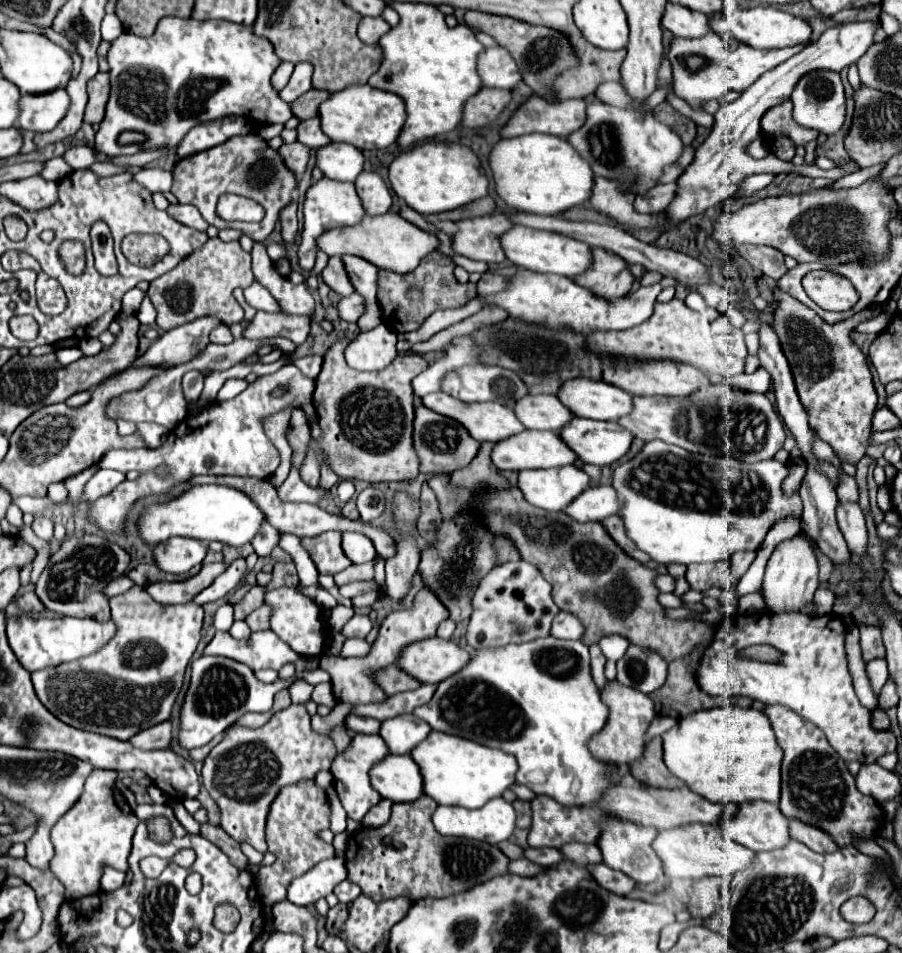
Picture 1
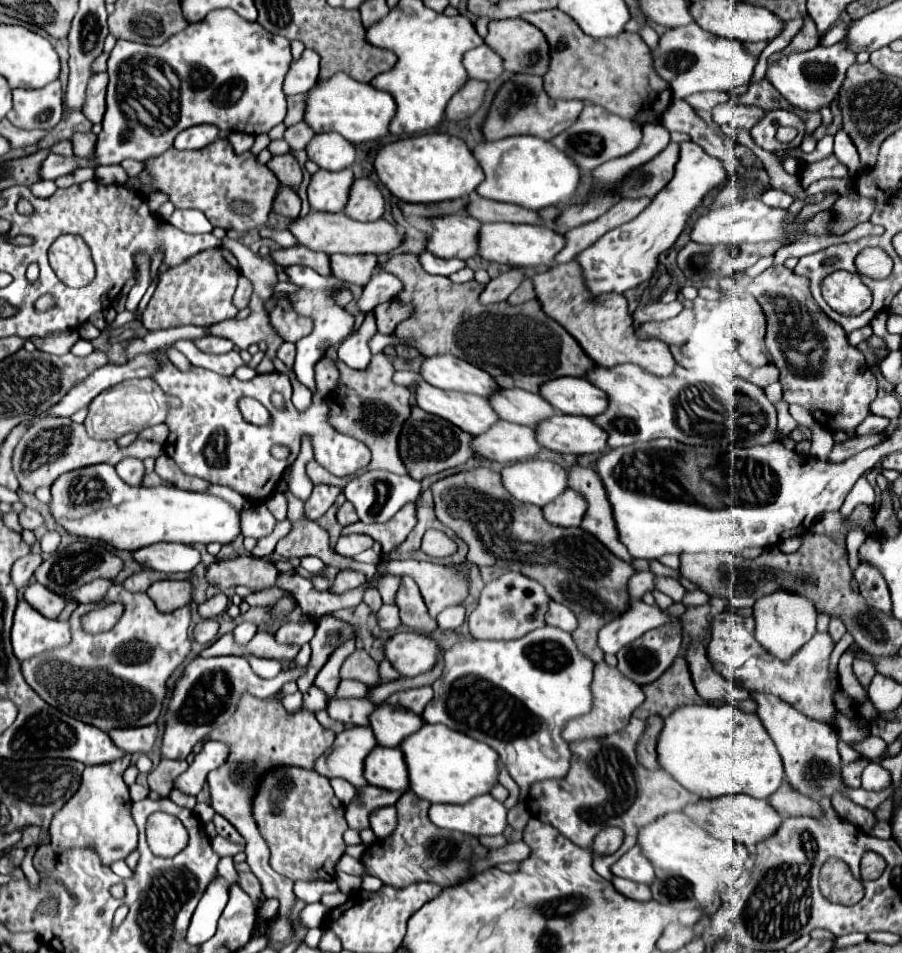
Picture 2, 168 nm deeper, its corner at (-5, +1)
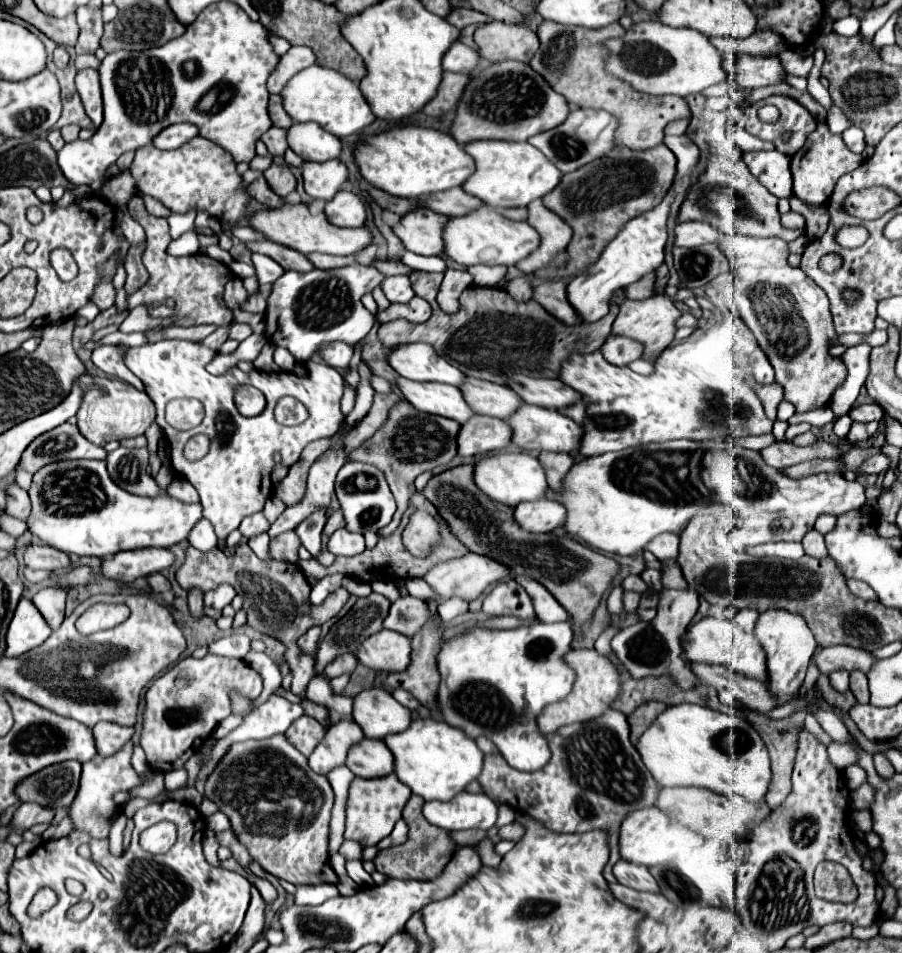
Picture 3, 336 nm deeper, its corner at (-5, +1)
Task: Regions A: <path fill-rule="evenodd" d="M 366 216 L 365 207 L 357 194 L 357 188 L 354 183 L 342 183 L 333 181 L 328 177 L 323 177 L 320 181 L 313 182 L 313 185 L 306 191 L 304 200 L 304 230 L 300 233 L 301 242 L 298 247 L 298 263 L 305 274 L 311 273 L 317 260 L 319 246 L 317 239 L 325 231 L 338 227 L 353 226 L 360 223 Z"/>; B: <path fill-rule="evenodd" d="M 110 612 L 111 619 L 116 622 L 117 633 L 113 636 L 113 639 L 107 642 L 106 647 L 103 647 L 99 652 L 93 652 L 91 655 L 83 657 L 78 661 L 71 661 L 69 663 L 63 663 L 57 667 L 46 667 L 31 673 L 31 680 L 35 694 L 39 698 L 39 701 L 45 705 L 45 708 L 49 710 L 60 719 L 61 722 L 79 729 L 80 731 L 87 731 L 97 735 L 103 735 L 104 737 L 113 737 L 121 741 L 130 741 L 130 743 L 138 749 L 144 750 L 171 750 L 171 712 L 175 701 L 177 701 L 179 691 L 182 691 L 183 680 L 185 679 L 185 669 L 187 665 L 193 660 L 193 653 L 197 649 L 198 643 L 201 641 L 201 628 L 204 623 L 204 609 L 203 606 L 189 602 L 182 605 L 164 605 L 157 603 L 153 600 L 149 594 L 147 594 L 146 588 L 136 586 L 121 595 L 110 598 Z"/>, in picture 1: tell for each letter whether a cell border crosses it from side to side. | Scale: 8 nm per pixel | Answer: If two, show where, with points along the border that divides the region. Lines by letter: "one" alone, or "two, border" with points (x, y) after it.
A: one
B: two, border (168, 720), (140, 730), (130, 740)

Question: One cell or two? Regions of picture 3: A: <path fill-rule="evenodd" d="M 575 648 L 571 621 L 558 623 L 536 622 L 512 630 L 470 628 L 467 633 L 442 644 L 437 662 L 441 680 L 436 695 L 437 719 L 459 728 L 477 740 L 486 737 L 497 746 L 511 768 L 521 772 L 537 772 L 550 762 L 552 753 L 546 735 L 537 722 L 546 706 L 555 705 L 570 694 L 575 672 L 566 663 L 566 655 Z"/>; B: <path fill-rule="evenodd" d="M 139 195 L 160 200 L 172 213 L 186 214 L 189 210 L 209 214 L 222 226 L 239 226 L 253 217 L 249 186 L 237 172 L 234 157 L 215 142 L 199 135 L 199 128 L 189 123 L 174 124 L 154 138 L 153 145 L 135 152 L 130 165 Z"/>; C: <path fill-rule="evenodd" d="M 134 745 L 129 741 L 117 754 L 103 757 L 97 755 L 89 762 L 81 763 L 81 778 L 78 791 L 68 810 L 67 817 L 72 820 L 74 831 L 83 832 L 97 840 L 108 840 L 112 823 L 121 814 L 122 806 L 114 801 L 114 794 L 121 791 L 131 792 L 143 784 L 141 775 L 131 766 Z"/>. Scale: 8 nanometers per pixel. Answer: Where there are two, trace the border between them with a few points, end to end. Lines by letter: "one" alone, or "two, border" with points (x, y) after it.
A: one
B: two, border (199, 135), (192, 137), (183, 145), (170, 149), (162, 149), (153, 145)
C: one

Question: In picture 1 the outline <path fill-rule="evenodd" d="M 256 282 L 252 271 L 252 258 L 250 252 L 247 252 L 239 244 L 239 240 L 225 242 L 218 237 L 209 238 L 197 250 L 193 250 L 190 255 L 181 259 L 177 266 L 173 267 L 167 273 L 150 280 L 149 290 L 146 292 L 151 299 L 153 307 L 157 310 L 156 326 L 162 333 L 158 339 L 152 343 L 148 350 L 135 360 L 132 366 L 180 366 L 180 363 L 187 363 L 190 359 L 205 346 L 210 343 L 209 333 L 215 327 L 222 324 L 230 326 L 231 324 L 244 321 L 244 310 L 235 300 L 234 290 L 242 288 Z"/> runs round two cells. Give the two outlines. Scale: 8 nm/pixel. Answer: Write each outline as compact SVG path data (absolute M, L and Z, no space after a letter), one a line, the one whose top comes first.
M218 237L209 238L197 250L181 259L167 273L150 280L146 292L157 310L156 326L161 332L180 327L204 316L217 316L225 325L244 321L244 310L235 300L234 290L256 282L252 271L252 258L239 244L239 240L225 242Z
M208 315L163 331L132 366L180 366L180 363L187 363L205 349L210 343L209 333L221 324L221 318Z

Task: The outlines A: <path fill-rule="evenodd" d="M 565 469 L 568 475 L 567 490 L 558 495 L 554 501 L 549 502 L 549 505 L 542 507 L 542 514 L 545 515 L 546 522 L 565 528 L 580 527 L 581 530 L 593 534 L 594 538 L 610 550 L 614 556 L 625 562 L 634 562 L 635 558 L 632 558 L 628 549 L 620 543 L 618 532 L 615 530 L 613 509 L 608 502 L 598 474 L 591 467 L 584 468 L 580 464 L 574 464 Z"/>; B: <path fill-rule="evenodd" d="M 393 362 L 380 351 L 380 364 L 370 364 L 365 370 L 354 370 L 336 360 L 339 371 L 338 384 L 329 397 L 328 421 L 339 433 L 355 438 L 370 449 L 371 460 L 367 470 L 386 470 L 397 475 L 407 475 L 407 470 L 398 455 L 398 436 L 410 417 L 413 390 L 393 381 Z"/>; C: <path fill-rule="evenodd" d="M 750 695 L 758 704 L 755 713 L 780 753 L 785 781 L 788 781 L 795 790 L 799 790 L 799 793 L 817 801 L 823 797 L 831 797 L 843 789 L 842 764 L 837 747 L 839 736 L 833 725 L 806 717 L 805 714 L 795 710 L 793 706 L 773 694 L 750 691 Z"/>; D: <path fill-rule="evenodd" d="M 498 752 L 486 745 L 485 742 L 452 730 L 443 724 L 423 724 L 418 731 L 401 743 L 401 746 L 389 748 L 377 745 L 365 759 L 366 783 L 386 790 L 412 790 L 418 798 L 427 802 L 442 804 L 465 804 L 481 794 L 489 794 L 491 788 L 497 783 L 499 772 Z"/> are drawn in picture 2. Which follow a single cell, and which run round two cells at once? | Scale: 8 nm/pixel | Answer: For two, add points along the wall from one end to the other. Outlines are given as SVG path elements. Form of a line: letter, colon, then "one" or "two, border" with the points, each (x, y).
A: two, border (567, 489), (570, 488), (576, 491), (586, 502), (585, 511), (578, 524), (579, 526)
B: one
C: one
D: two, border (399, 746), (407, 768), (409, 788)

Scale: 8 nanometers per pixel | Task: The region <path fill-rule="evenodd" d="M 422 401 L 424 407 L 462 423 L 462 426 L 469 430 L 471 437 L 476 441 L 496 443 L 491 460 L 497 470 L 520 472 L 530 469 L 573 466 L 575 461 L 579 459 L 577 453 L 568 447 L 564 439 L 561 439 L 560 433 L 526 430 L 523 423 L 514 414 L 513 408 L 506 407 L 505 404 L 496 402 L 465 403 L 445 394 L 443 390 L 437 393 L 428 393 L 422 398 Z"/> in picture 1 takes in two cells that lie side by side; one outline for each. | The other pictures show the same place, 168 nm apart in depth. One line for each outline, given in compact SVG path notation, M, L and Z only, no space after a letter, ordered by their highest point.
M443 390L437 393L428 393L422 398L422 401L424 407L462 423L462 426L465 426L466 430L469 430L471 437L479 442L492 442L497 444L497 442L501 442L502 439L513 437L513 435L518 435L526 430L523 423L521 423L521 421L517 419L517 415L514 414L513 408L506 407L505 404L502 403L465 403L459 399L454 399L449 394L445 394Z
M525 430L518 435L502 439L495 445L491 460L493 466L501 471L516 470L518 472L530 469L548 469L575 465L579 456L568 447L560 433L553 431Z

